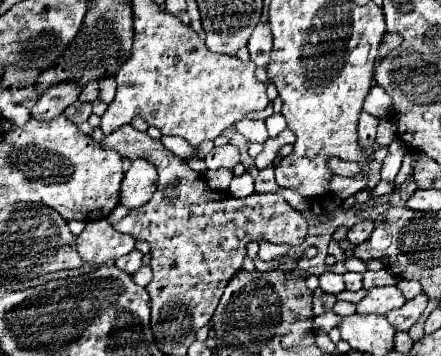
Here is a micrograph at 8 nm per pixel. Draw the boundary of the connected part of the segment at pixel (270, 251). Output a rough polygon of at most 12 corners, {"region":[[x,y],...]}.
{"region":[[263,239],[258,256],[263,261],[287,255],[289,245],[275,245]]}

